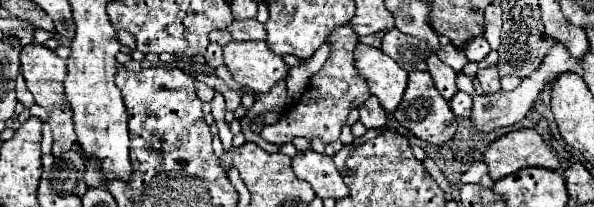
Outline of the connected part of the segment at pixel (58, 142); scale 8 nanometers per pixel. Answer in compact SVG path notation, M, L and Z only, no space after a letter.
M28 44L20 50L20 70L26 80L26 88L32 92L34 102L42 106L48 112L48 124L54 134L52 142L52 154L60 154L64 150L70 150L76 146L76 136L74 136L74 126L72 126L72 116L70 108L64 104L64 76L66 76L66 60L58 58L54 50L48 50L40 44Z

